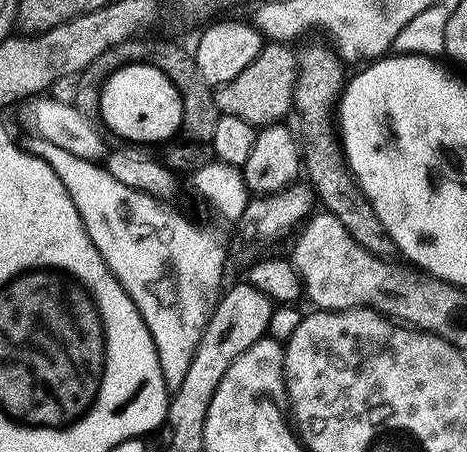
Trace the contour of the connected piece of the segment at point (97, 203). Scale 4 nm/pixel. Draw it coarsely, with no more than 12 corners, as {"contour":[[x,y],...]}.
{"contour":[[30,135],[182,387],[219,294],[204,225]]}

